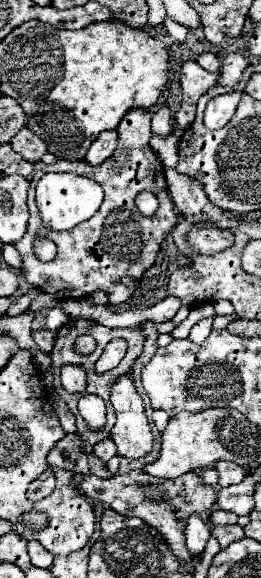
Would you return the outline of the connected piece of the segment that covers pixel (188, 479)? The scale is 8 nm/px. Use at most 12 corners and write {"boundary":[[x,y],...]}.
{"boundary":[[144,472],[84,476],[80,490],[152,524],[188,562],[190,514],[208,520],[212,486]]}

